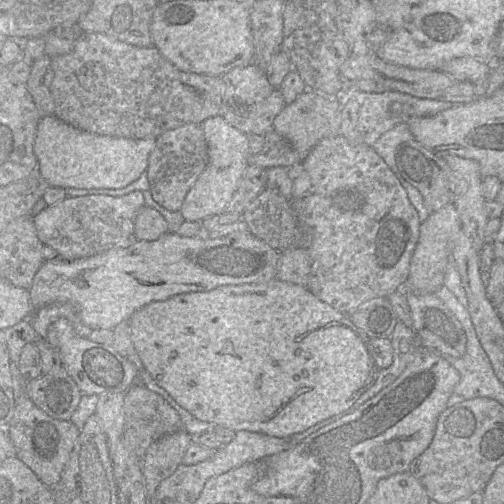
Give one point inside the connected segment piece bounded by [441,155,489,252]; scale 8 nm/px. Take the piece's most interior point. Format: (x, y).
(470, 206)

